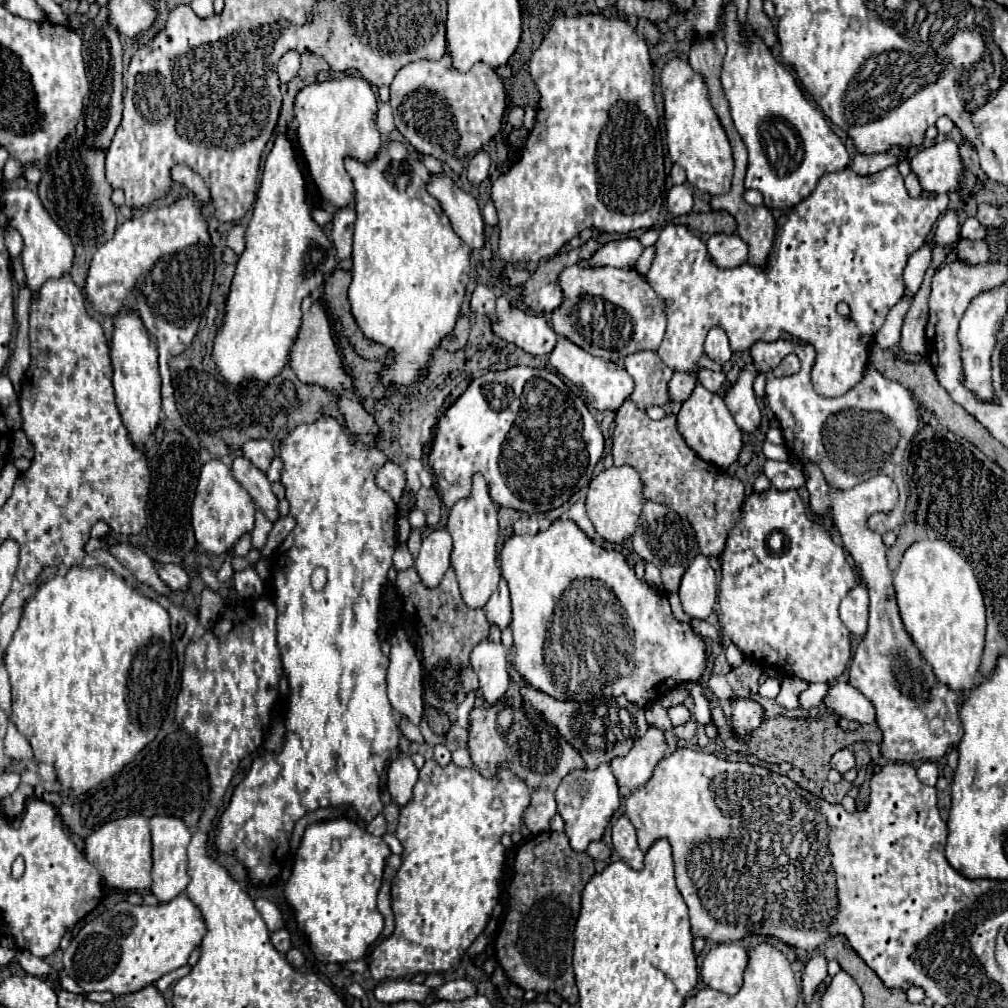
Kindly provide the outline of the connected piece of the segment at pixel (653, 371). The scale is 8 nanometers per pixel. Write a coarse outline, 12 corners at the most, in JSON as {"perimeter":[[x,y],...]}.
{"perimeter":[[639,350],[625,360],[635,380],[629,400],[647,410],[669,404],[673,370],[657,352]]}

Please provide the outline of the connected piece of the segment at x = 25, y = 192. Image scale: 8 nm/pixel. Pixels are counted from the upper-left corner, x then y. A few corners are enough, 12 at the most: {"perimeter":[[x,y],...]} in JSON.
{"perimeter":[[29,188],[5,190],[9,224],[35,294],[73,264],[73,244]]}

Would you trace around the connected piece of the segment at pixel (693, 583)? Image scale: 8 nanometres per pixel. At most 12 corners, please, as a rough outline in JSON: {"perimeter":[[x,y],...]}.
{"perimeter":[[699,554],[685,570],[679,600],[689,618],[707,618],[717,576]]}

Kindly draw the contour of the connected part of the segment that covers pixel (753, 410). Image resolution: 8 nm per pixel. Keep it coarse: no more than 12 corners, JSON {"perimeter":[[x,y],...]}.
{"perimeter":[[741,370],[723,398],[737,426],[753,434],[761,408],[753,394],[755,375]]}

